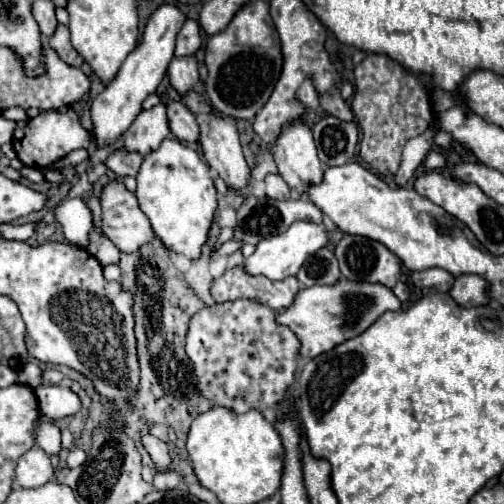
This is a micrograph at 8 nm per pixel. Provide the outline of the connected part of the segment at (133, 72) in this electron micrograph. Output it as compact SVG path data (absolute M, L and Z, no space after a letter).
M163 3L149 15L145 31L143 31L143 39L139 41L135 51L131 51L131 55L123 61L121 69L117 71L113 81L105 87L105 91L93 99L91 117L93 117L93 133L97 137L99 147L123 135L127 127L133 123L133 119L139 115L141 103L145 101L145 97L155 93L157 85L167 73L169 61L173 59L175 39L183 23L185 23L185 13L177 5L171 5L171 3Z

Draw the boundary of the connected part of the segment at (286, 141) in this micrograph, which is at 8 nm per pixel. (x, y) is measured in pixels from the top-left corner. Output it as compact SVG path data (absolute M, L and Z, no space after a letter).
M297 119L283 127L271 151L279 175L291 189L305 193L309 183L319 183L323 179L323 167L317 157L311 127L305 121Z

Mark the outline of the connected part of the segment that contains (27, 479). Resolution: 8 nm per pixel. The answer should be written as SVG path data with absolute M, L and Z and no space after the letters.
M39 447L27 451L17 463L17 481L21 487L41 487L53 477L55 469L51 465L51 457Z

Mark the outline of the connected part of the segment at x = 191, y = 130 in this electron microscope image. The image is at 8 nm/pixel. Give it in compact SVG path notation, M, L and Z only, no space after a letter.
M181 101L167 103L167 115L171 133L175 137L183 141L199 141L199 125L195 121L195 115Z

